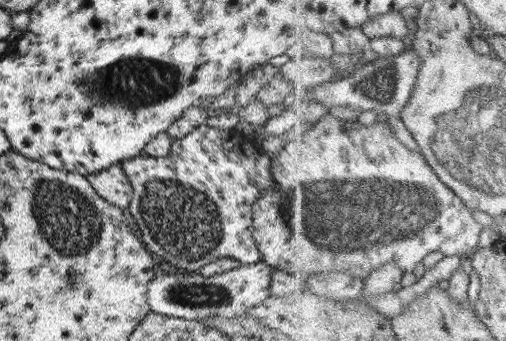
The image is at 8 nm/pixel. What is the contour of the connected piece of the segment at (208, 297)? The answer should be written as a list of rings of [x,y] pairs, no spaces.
[[[263,261],[240,264],[235,269],[211,277],[203,277],[196,272],[182,273],[158,268],[146,285],[147,306],[152,313],[195,321],[213,316],[245,316],[247,309],[256,306],[268,296],[271,270]]]

